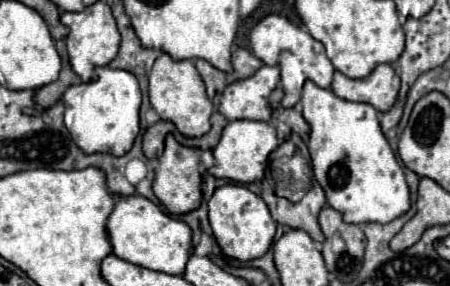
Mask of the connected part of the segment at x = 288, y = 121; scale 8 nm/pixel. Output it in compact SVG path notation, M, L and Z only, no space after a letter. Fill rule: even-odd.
M276 108L274 110L274 118L272 118L272 124L278 128L280 132L280 142L288 140L288 136L296 130L304 140L306 140L306 132L308 132L308 124L304 122L302 114L296 112L294 108L286 110L286 108ZM306 126L306 128L304 128Z

